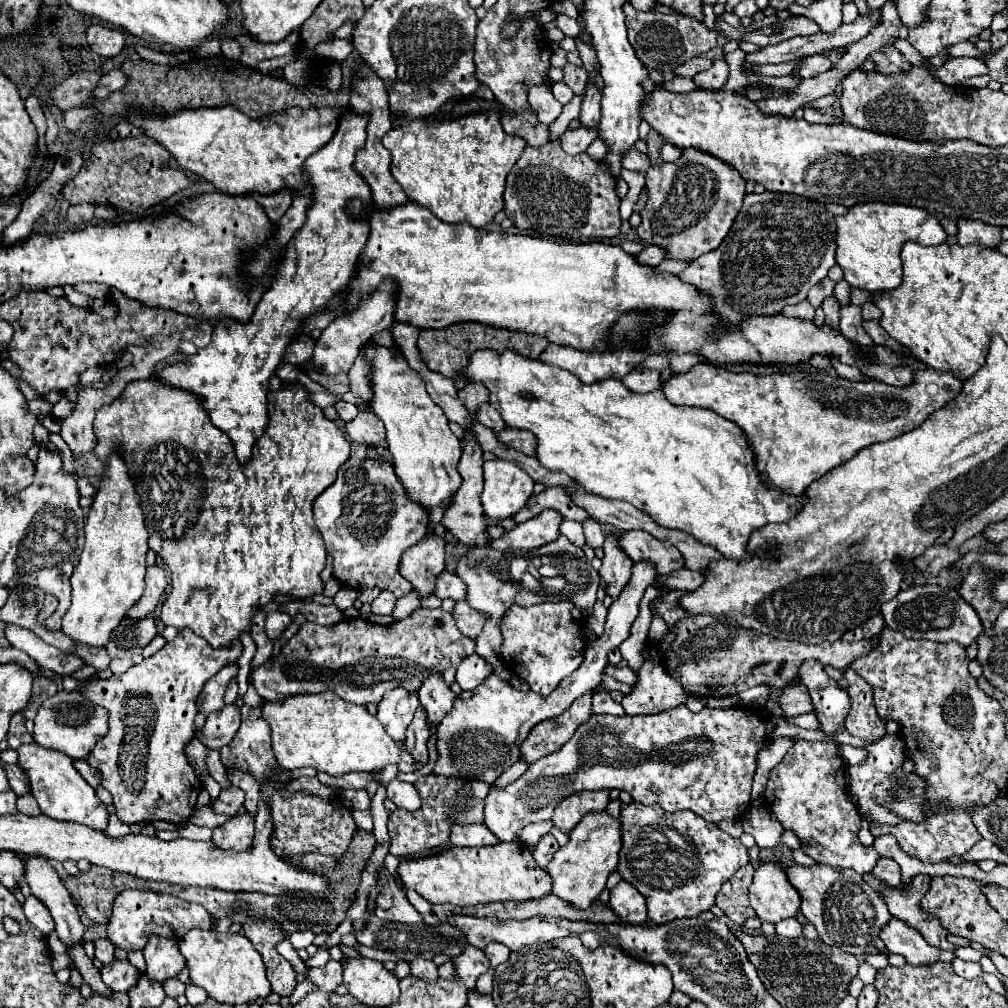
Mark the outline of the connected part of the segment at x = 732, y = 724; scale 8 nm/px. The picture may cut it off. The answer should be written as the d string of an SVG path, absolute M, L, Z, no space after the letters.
M686 705L662 711L658 715L592 715L582 723L574 737L558 751L534 761L528 771L508 783L506 787L492 787L486 795L484 825L500 841L516 841L528 823L548 821L554 807L578 791L618 789L628 791L634 801L644 805L660 805L664 811L692 809L706 821L718 823L722 819L736 819L750 807L750 787L756 771L756 753L766 743L766 719L752 709L710 709L704 707L692 713Z

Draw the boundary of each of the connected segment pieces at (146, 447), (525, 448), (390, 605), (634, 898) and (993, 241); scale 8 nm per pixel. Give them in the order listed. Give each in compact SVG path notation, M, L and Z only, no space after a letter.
M156 377L142 379L142 381L130 381L118 399L114 399L110 405L104 405L98 409L96 419L94 419L94 433L98 437L98 447L94 449L94 453L98 455L100 461L104 461L110 453L116 453L118 449L126 457L130 473L134 475L136 491L142 497L140 499L142 511L146 515L146 527L150 533L148 547L154 549L158 555L162 555L164 563L170 569L172 589L166 595L166 601L162 605L162 615L160 615L164 625L174 625L178 629L188 627L194 633L198 633L200 637L204 637L210 645L214 645L214 649L226 647L226 645L230 645L232 639L238 639L242 631L250 631L254 613L258 611L260 605L270 603L272 595L286 593L286 595L302 599L302 597L322 593L322 587L324 587L324 583L320 581L320 571L324 569L324 563L326 563L326 547L324 547L324 539L322 539L320 531L316 529L316 525L312 521L312 503L336 479L338 467L350 457L350 441L346 439L344 431L334 421L330 421L318 405L314 405L310 401L310 391L306 387L302 387L300 383L284 381L284 385L278 391L268 391L266 397L268 397L270 423L268 423L268 429L264 431L264 435L254 443L252 457L246 465L238 463L234 445L226 437L226 433L222 433L218 427L214 427L212 421L208 419L208 413L204 411L204 405L202 405L202 397L198 397L194 393L186 393L184 389L174 389Z
M506 427L502 433L498 433L498 439L518 451L522 451L524 455L534 457L536 455L536 437L530 431L524 429L514 429L514 427Z
M380 591L380 595L370 605L372 605L372 613L376 613L376 615L390 615L394 611L396 597L390 591Z
M620 881L614 889L610 889L610 907L628 923L632 921L638 925L646 919L646 901L628 881Z
M958 221L958 245L986 245L990 249L998 247L1002 241L1000 229L980 223L980 221Z

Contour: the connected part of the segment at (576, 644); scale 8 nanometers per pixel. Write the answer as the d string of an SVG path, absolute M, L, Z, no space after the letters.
M560 601L560 603L540 603L532 607L510 607L502 619L502 659L504 665L516 673L518 677L526 679L530 683L530 689L540 695L550 695L562 679L566 679L578 665L582 663L582 653L586 649L586 641L582 635L584 629L584 615L570 603L570 601Z

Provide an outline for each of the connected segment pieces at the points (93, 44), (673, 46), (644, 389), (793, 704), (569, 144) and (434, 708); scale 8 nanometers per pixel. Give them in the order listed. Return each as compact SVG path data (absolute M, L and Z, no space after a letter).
M92 25L86 31L88 45L102 57L116 57L124 49L124 35L118 29L104 25Z
M630 3L624 5L626 13L626 25L628 25L628 41L634 45L636 57L646 65L646 69L656 69L656 71L670 71L676 69L678 65L686 63L692 57L708 53L718 39L716 31L706 29L704 23L698 23L690 17L682 15L662 15L662 13L642 13L636 11Z
M636 367L626 377L622 377L622 383L634 393L650 393L660 389L660 371Z
M798 679L796 685L788 685L776 701L782 709L782 715L786 715L786 717L813 712L810 695L808 695L808 689L802 683L802 679Z
M578 127L578 129L568 129L562 137L560 137L560 145L568 155L576 155L576 153L584 153L588 149L588 145L598 137L596 129L586 129L586 127Z
M432 669L430 677L426 677L426 681L422 681L418 695L420 695L420 705L428 713L430 727L434 727L442 721L442 717L452 709L452 703L456 699L456 695L450 691L450 687L446 685L446 681L444 681L442 673L438 673L438 669Z

